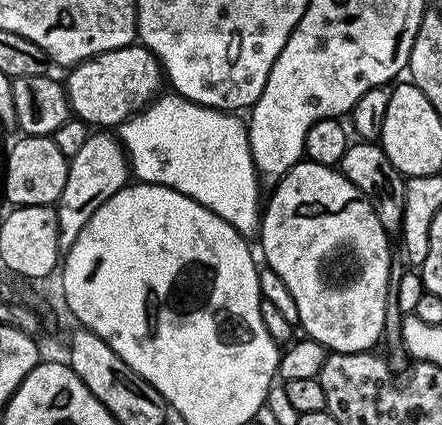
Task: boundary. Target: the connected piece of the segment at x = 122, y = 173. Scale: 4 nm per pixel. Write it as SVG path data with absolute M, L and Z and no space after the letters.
M92 132L88 136L88 141L81 146L80 152L76 152L76 156L69 159L69 163L68 180L64 180L64 192L60 192L56 203L60 251L62 252L70 250L72 244L76 244L76 236L80 236L84 224L88 224L88 220L92 220L92 212L96 212L96 208L100 208L100 204L104 204L104 200L116 196L116 192L123 190L132 178L130 163L125 150L122 149L122 143L110 132Z

